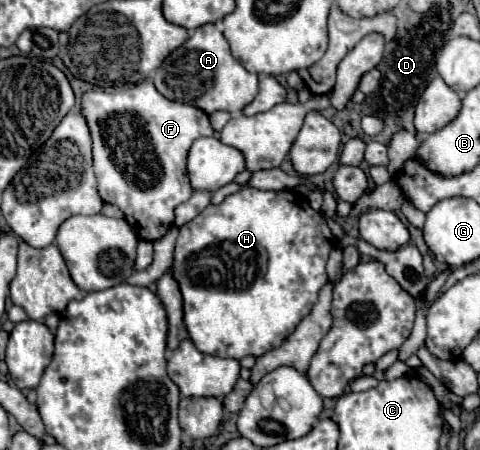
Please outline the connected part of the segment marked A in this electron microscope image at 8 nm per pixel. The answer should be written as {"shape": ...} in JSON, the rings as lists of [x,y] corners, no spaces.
{"shape":[[[203,24],[193,30],[191,38],[173,50],[155,70],[153,84],[165,98],[197,106],[207,114],[217,110],[225,110],[233,116],[241,114],[241,110],[257,96],[257,74],[247,72],[243,64],[231,56],[229,44],[215,24]]]}

